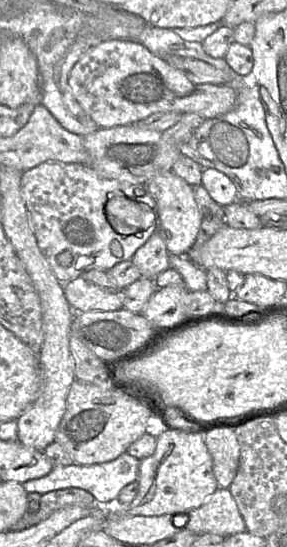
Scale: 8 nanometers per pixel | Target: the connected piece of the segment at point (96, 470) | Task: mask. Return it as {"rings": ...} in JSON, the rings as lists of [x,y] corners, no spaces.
{"rings":[[[125,452],[116,459],[105,463],[92,465],[57,465],[46,476],[26,481],[21,485],[27,493],[37,492],[39,494],[70,487],[80,488],[89,492],[95,498],[98,505],[112,507],[115,505],[120,491],[129,483],[137,480],[139,464],[139,459]]]}

